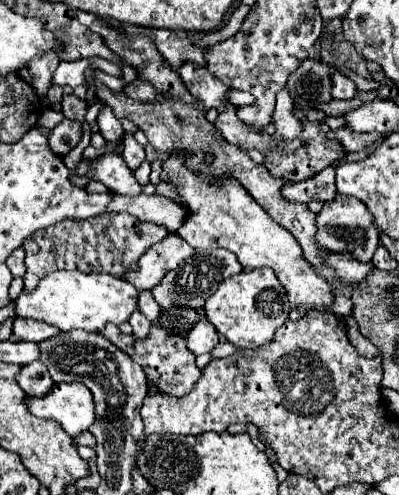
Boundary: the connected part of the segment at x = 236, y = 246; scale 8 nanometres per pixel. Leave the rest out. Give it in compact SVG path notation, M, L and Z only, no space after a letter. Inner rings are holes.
M172 154L164 160L160 178L178 186L180 194L184 196L190 216L188 222L184 222L184 226L180 228L178 236L182 236L196 250L226 248L238 256L244 268L272 268L280 278L282 286L286 288L292 308L304 306L306 310L320 310L332 304L330 284L322 276L318 276L312 266L302 258L302 248L296 244L294 236L280 224L272 222L272 218L264 214L256 200L236 180L224 178L206 182L184 166L180 154Z

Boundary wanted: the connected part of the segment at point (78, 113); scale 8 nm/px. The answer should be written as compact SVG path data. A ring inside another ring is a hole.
M74 94L64 96L64 98L62 98L62 114L64 114L68 120L84 122L84 116L86 116L86 100L80 100L80 98L74 96Z

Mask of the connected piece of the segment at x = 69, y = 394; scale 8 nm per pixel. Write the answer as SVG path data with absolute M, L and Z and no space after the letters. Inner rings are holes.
M72 382L72 384L54 384L52 392L46 394L44 398L26 398L28 408L32 410L34 416L38 418L54 418L62 424L62 428L72 436L78 438L80 434L88 432L90 426L96 422L96 412L94 412L94 400L92 392L82 384L82 382Z

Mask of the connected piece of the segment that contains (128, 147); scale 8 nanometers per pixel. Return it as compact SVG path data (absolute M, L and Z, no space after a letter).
M124 136L124 152L122 152L126 164L136 170L144 162L144 146L140 146L134 136Z

